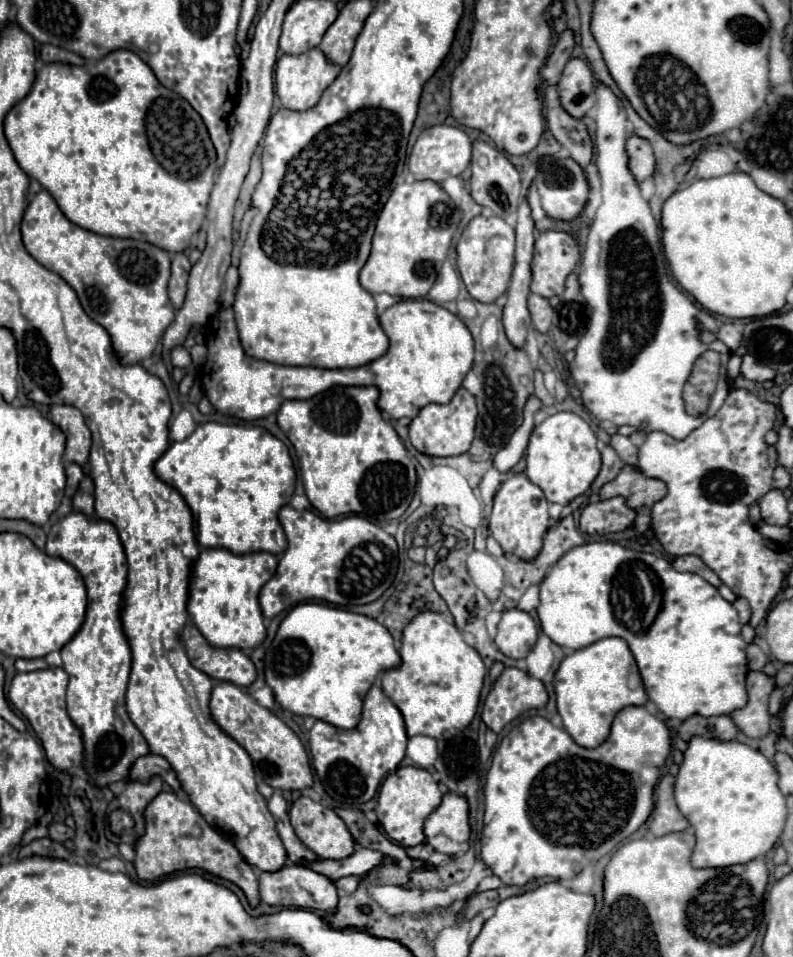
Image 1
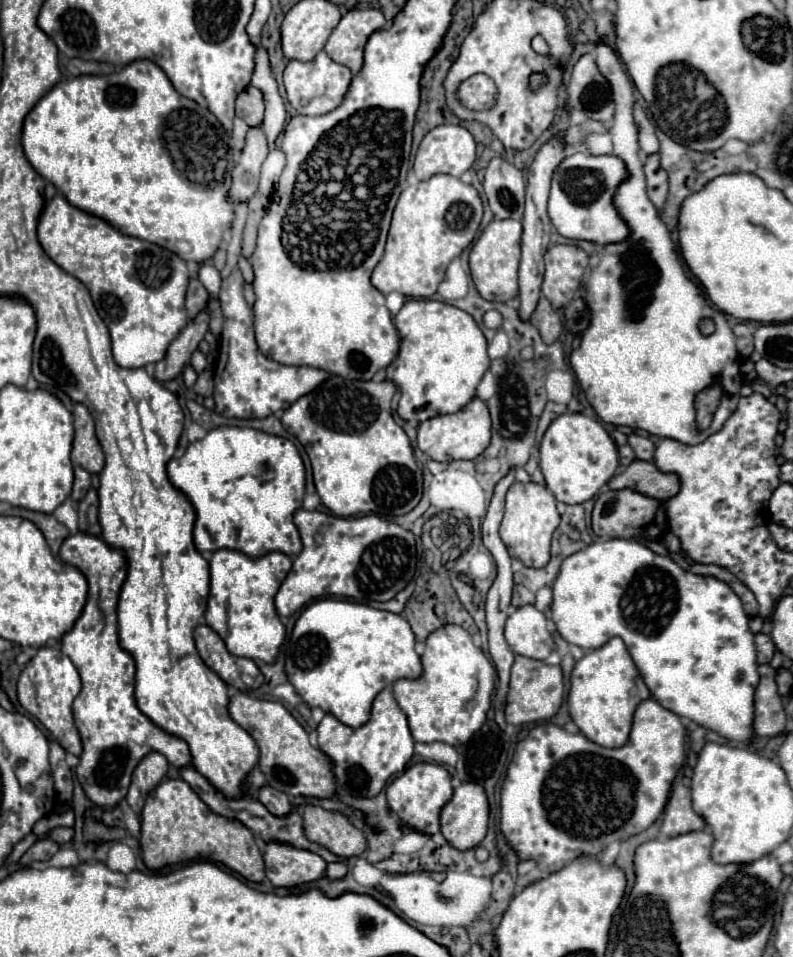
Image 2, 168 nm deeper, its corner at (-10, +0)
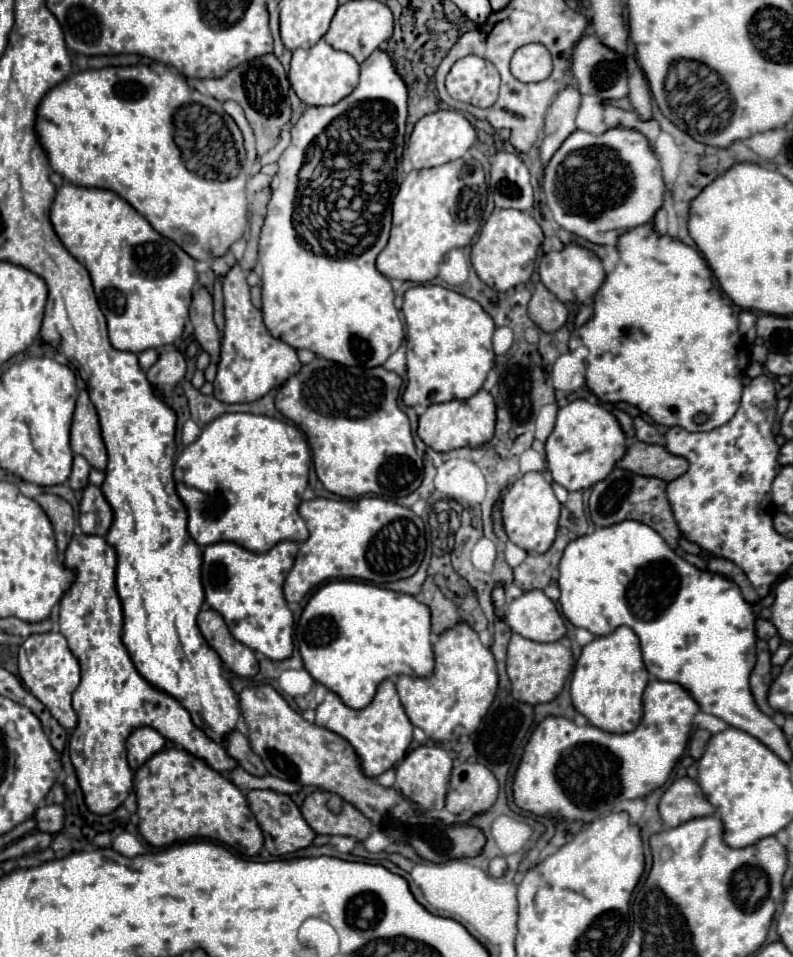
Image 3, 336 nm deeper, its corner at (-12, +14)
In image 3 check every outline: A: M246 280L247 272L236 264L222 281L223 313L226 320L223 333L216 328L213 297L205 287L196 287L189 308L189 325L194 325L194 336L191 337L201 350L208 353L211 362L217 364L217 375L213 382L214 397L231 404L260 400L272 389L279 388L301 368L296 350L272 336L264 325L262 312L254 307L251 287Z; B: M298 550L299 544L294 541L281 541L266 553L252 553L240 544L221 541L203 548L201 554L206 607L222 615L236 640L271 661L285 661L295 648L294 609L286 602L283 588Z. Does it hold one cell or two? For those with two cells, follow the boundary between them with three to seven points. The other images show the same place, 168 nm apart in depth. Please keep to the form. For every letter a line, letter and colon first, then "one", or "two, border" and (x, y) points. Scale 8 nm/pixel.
A: two, border (222, 333), (220, 336), (220, 355), (217, 364)
B: one

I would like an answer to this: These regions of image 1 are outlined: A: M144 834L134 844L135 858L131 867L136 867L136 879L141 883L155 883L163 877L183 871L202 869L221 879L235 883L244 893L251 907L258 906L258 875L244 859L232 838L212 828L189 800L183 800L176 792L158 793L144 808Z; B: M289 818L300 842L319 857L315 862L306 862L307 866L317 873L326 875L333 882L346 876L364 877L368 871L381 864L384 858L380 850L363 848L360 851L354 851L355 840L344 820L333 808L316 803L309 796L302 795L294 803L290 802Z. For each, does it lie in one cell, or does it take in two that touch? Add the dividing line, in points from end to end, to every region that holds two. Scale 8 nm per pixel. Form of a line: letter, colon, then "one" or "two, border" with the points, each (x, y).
A: one
B: two, border (355, 852), (344, 858), (319, 858)

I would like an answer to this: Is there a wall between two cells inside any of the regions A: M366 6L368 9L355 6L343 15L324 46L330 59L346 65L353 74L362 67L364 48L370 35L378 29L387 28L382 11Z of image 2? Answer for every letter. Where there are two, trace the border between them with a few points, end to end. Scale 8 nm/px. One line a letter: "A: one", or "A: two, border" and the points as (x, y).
A: one

